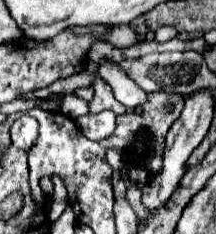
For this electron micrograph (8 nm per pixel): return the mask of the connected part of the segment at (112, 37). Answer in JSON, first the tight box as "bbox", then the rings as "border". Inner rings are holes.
{"bbox":[104,26,140,48],"border":[[[122,26],[122,28],[110,28],[110,32],[104,36],[104,40],[116,48],[128,48],[140,42],[138,32],[130,26]]]}

